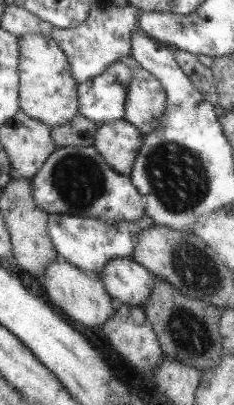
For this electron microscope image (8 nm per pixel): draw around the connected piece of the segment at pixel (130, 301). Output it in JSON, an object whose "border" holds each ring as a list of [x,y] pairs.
{"border":[[[129,257],[111,259],[100,278],[116,304],[135,307],[143,307],[157,280],[148,269]]]}

